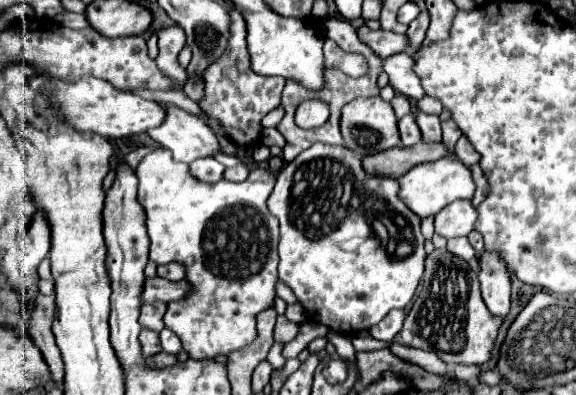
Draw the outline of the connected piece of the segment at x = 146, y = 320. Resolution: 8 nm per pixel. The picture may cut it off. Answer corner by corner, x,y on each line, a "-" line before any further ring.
144,302
140,312
140,326
160,332
164,328
162,316
166,312
166,302

